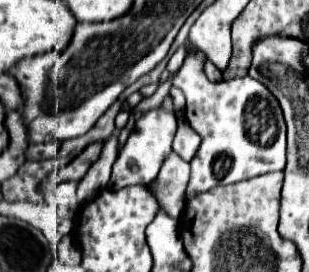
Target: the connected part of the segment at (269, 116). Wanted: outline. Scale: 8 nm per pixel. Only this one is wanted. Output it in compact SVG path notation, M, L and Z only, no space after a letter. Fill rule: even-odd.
M200 50L188 55L174 75L174 85L186 95L186 121L202 137L200 149L190 161L192 173L186 197L218 185L282 171L286 165L286 123L276 97L250 75L232 81L208 81L203 70L205 59Z

